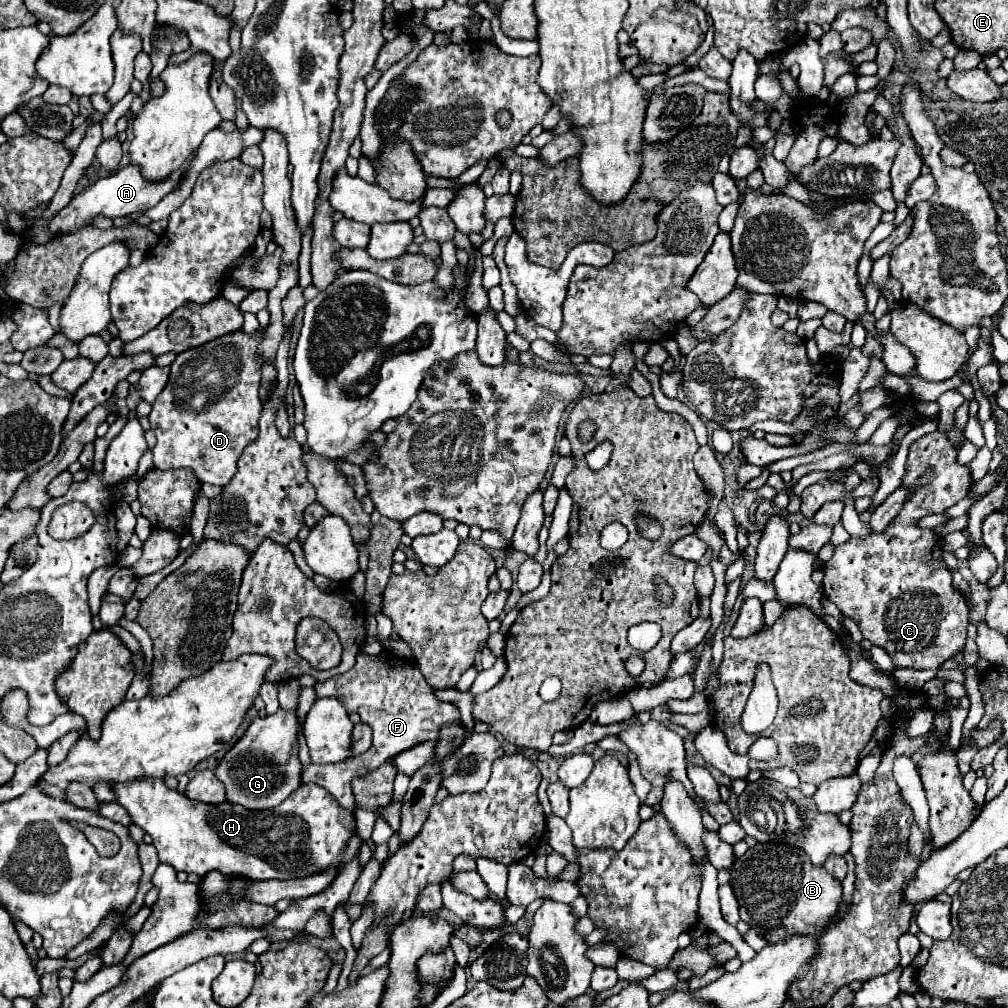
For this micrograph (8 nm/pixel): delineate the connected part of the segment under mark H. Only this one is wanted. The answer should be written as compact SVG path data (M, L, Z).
M135 778L131 782L113 784L111 790L117 798L117 804L121 804L129 812L133 824L141 826L153 838L159 862L171 864L175 870L195 872L199 876L205 876L209 870L219 870L223 874L241 874L251 880L271 880L271 878L287 880L287 878L311 876L325 870L331 864L337 864L343 854L343 846L347 844L347 838L355 834L353 812L341 808L327 790L311 784L301 784L279 806L259 812L247 810L231 802L221 804L195 802L185 794L179 794L177 790L169 790L161 778Z

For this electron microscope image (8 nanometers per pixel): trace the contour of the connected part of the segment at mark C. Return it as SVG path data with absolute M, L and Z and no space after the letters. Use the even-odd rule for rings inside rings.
M935 430L915 440L909 446L903 484L911 486L919 478L919 474L927 470L927 466L935 470L935 478L925 488L919 488L913 492L913 496L905 502L899 516L881 534L847 540L845 544L835 548L835 554L823 566L825 578L821 586L823 586L825 598L831 600L847 618L851 618L859 626L863 638L871 640L875 646L885 648L897 668L915 668L915 670L939 668L945 660L949 660L957 650L965 646L967 624L969 624L967 600L951 584L951 572L943 562L941 548L937 546L939 536L933 534L931 530L921 530L915 526L919 518L927 514L941 514L949 506L957 504L961 498L967 496L969 488L973 486L971 468L967 464L957 462L957 452L959 452L959 442L953 442L947 436L947 432L941 432L941 430Z

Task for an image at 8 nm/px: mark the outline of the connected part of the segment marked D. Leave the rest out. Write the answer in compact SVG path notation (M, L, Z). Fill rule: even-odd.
M257 328L255 334L247 334L245 330L235 330L215 338L197 348L185 350L177 354L171 364L169 382L163 388L163 394L153 402L149 424L157 438L153 448L153 466L159 470L167 468L191 468L199 482L209 482L217 486L225 486L231 482L237 470L237 460L241 458L247 444L257 438L257 422L263 410L259 400L259 384L261 384L261 358L257 354L259 344L263 340L267 328Z

